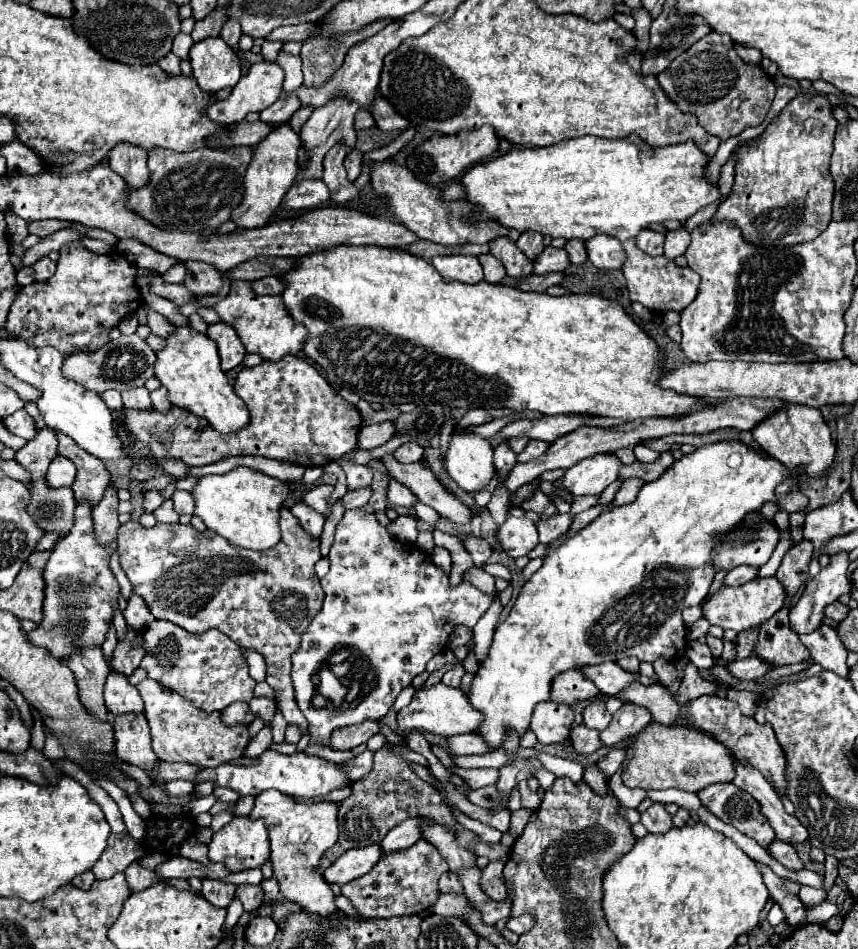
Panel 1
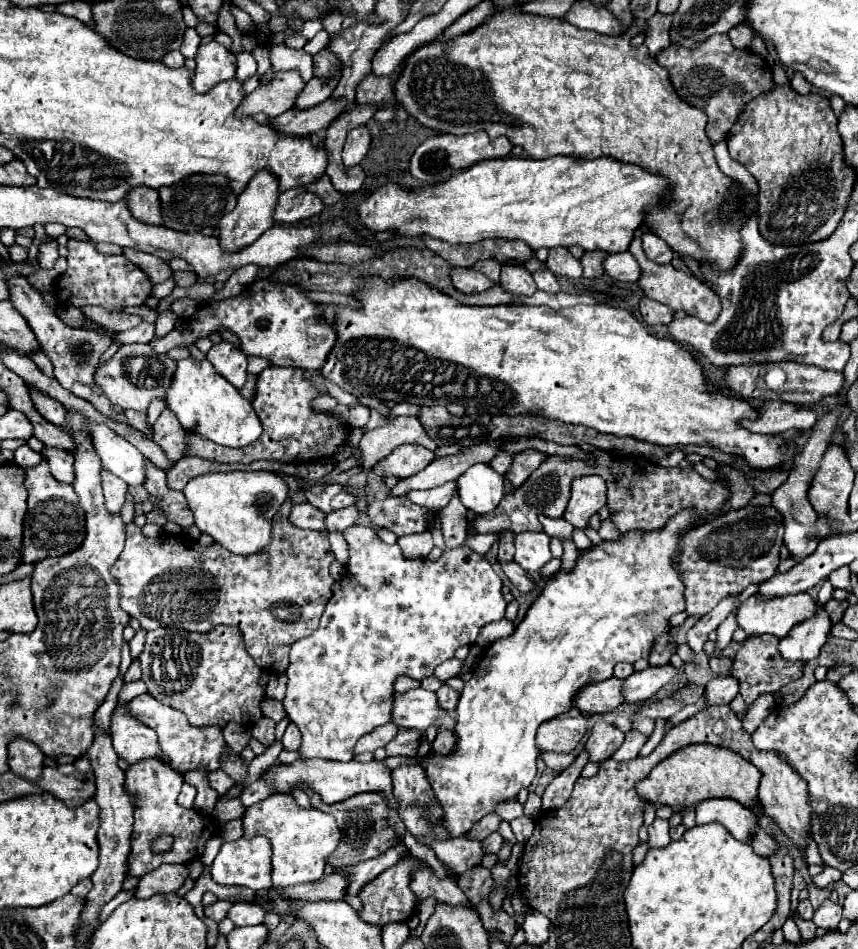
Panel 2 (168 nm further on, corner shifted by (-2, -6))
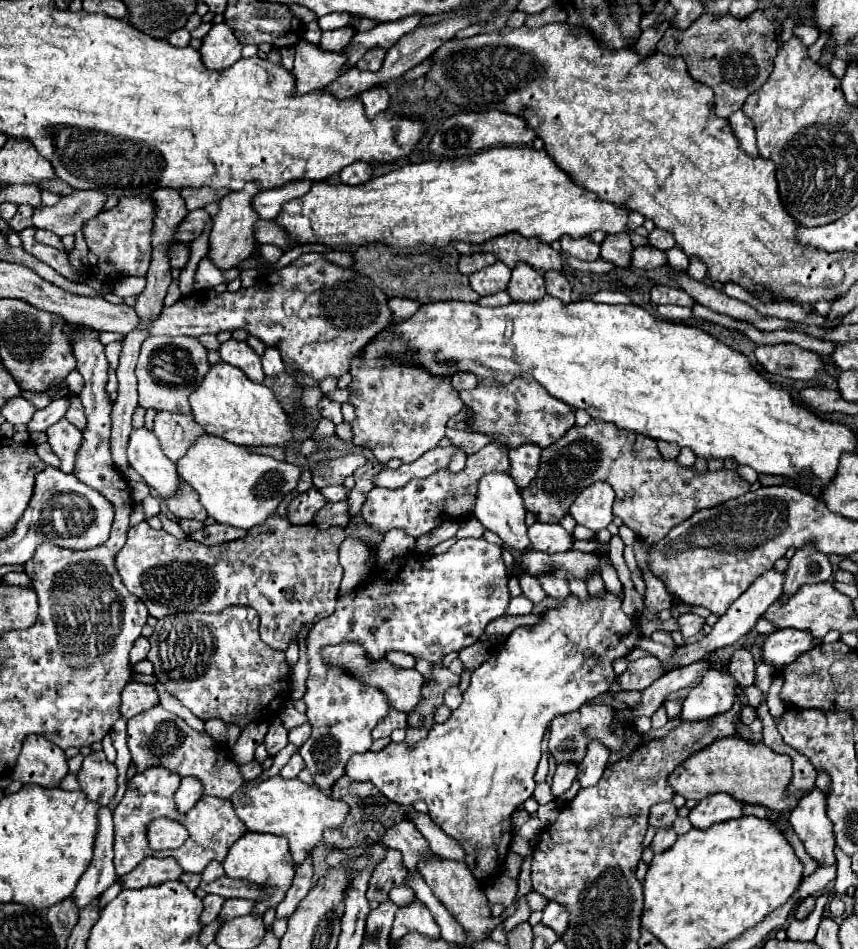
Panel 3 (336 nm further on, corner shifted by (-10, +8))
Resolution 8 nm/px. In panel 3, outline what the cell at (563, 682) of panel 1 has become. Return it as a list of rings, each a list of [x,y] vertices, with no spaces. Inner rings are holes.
[[[645,656],[645,658],[639,658],[639,660],[631,662],[629,668],[625,670],[625,674],[619,676],[617,684],[623,690],[639,690],[639,692],[643,692],[657,678],[661,678],[665,672],[667,670],[665,670],[665,666],[663,666],[663,662],[659,658]]]

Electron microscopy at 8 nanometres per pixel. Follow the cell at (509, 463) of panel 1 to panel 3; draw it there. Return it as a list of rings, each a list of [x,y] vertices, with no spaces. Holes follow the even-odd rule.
[[[521,578],[519,584],[523,588],[523,596],[527,596],[533,604],[537,604],[537,602],[541,602],[545,598],[545,590],[541,588],[537,578]]]

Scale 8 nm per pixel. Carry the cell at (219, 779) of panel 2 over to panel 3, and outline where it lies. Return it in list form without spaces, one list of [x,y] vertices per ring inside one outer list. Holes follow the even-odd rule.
[[[255,760],[249,762],[249,764],[243,764],[243,766],[241,766],[241,774],[243,774],[243,778],[245,778],[247,782],[259,778],[261,772],[263,772],[263,766],[261,766],[259,762],[255,762]]]

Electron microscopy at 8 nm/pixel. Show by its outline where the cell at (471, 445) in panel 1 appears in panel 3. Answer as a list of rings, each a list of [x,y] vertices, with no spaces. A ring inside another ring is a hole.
[[[489,474],[479,482],[479,500],[475,504],[473,516],[491,532],[495,532],[505,546],[513,550],[527,550],[531,546],[527,536],[527,524],[525,524],[525,504],[519,494],[519,488],[515,486],[513,478],[505,474]]]

